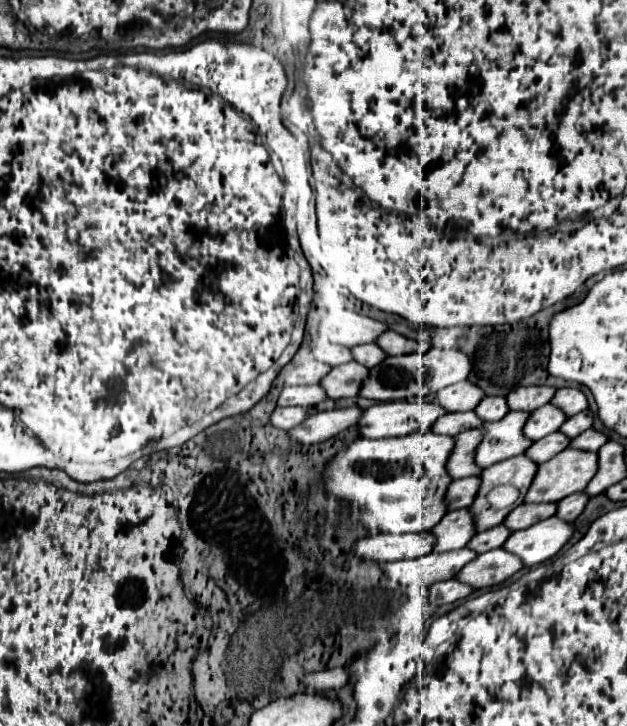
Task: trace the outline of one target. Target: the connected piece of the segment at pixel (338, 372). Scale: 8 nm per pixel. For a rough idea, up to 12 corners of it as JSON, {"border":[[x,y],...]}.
{"border":[[333,367],[321,387],[329,399],[357,397],[367,367]]}

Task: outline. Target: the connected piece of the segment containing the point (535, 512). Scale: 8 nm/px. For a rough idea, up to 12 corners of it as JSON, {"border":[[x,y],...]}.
{"border":[[521,503],[503,519],[519,531],[551,517],[555,503]]}

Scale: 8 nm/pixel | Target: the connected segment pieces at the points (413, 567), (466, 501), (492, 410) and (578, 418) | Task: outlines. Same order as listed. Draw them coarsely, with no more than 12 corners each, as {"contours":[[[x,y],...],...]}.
{"contours":[[[429,553],[383,563],[397,585],[433,585],[453,579],[477,553]],[[479,477],[455,479],[447,487],[449,509],[469,507]],[[483,397],[475,413],[497,421],[509,411],[505,397]],[[589,411],[569,417],[559,431],[571,439],[589,429]]]}

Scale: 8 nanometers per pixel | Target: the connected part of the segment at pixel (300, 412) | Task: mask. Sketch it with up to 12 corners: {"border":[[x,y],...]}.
{"border":[[275,407],[271,425],[291,429],[307,417],[303,407]]}

